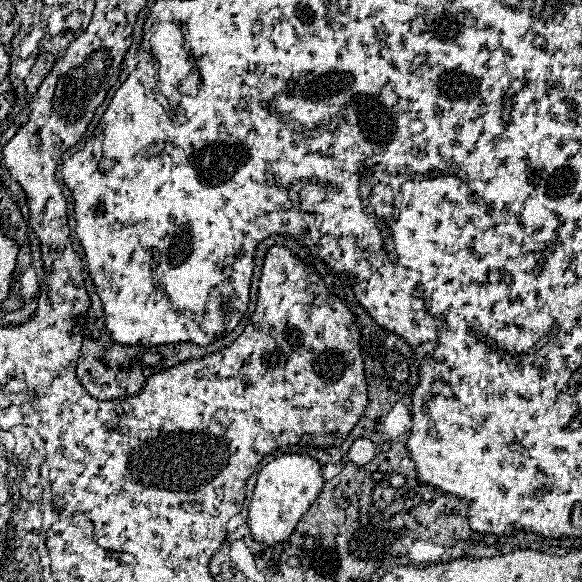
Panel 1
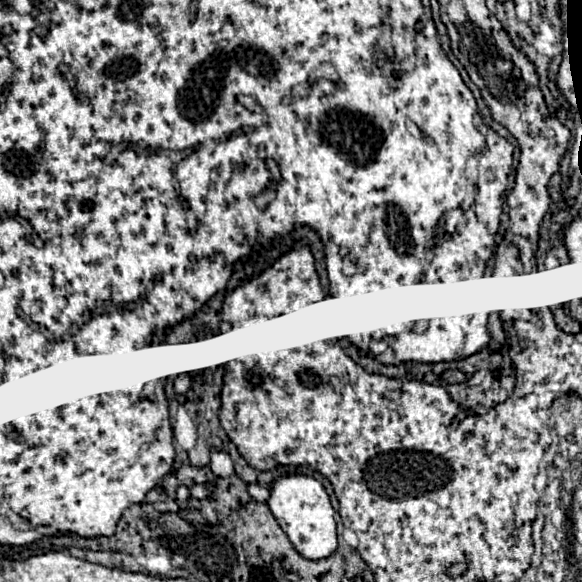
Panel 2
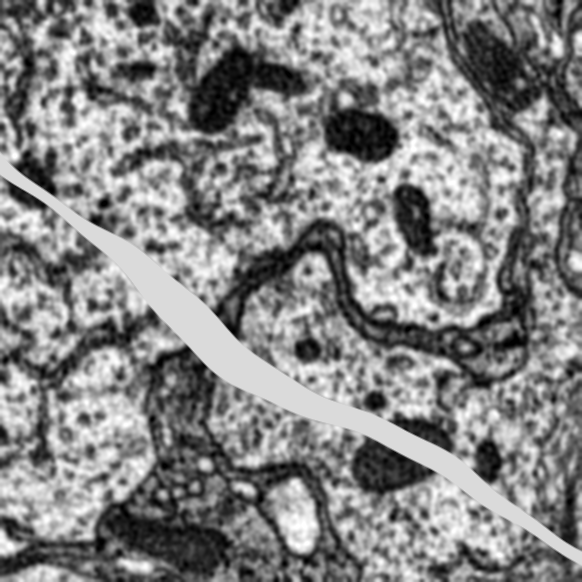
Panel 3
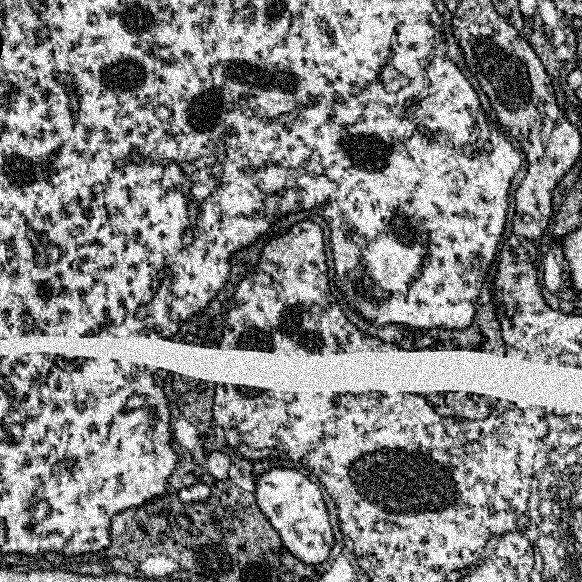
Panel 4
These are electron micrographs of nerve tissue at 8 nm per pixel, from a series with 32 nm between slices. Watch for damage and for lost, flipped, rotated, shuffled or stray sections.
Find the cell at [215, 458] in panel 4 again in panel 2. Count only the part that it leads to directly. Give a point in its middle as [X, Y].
[219, 463]

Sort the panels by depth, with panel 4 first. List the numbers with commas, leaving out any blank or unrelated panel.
4, 1, 2, 3

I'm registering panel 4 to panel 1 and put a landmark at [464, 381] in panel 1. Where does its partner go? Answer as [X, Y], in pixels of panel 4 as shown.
[116, 391]

